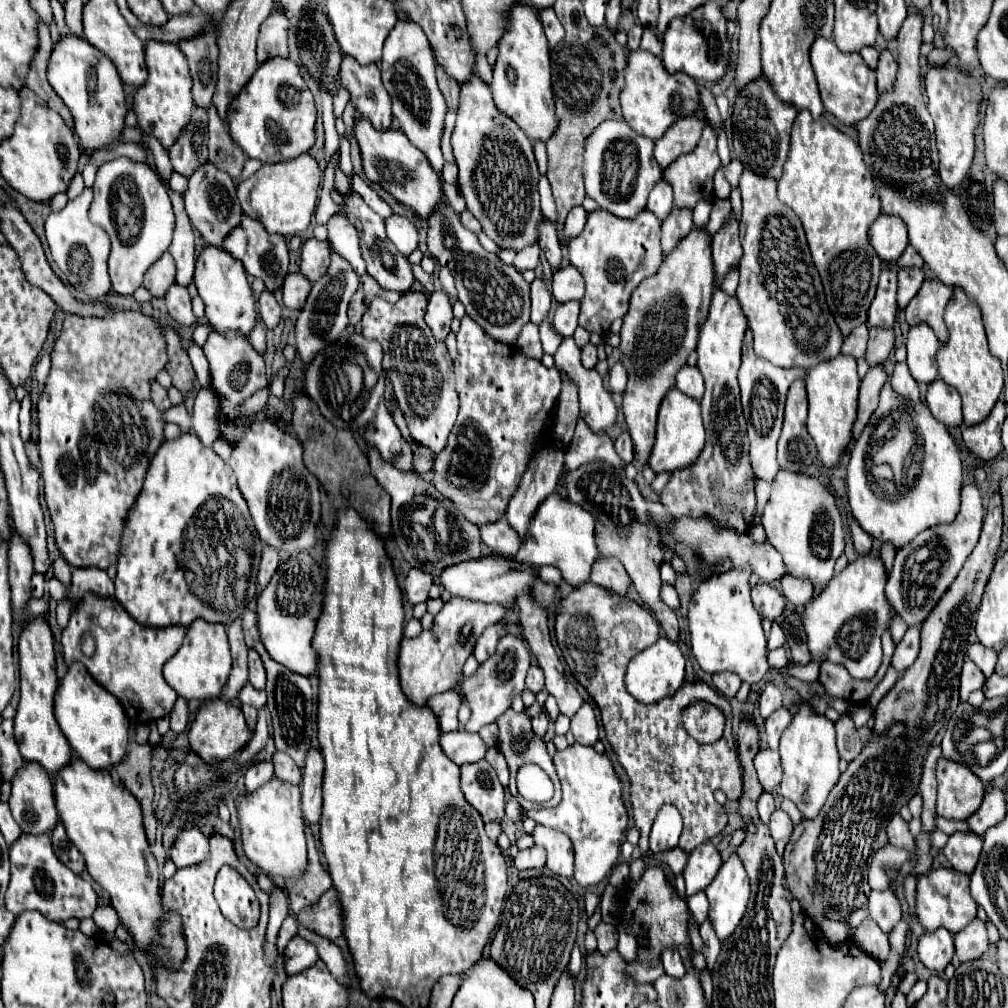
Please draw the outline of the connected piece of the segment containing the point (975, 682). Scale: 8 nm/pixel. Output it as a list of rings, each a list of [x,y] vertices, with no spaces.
[[[965,659],[965,665],[963,665],[963,671],[961,671],[961,683],[959,683],[961,701],[967,703],[969,695],[975,689],[983,689],[983,683],[985,683],[983,671],[979,671],[979,667],[975,667],[975,663],[971,659]]]

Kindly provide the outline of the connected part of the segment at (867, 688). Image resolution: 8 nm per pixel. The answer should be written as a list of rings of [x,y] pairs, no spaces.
[[[885,631],[883,639],[883,663],[879,667],[879,671],[875,673],[875,677],[865,679],[865,681],[857,681],[849,675],[849,671],[841,665],[833,665],[833,663],[821,663],[821,673],[819,673],[819,681],[825,685],[825,689],[833,695],[833,697],[841,697],[853,703],[861,703],[867,699],[867,695],[871,695],[871,691],[875,689],[875,685],[883,679],[887,667],[891,665],[891,657],[893,657],[893,639],[891,633]]]

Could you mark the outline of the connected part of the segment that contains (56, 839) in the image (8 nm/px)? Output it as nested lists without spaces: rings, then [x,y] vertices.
[[[57,823],[55,829],[51,831],[51,843],[53,843],[53,851],[55,851],[57,859],[63,865],[67,865],[73,873],[79,875],[85,869],[85,861],[83,861],[81,853],[77,851],[77,847],[67,839],[63,823]]]

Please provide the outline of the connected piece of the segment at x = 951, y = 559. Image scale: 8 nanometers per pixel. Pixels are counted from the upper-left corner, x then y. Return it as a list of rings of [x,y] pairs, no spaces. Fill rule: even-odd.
[[[967,483],[961,489],[961,509],[955,521],[941,523],[939,527],[929,527],[919,533],[907,547],[901,547],[895,555],[895,563],[885,587],[887,599],[893,609],[903,617],[907,625],[919,625],[925,615],[935,607],[939,597],[953,583],[957,573],[961,571],[965,559],[971,555],[977,545],[981,525],[983,525],[983,501],[975,483]]]

